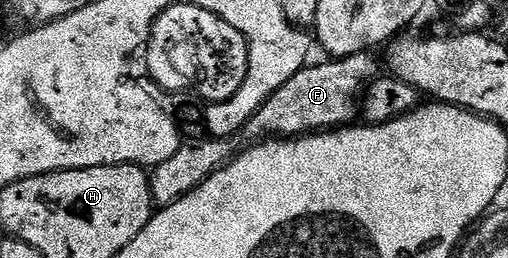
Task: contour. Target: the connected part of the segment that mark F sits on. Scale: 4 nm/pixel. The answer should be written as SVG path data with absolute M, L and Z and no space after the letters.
M372 54L346 55L334 58L329 63L321 63L318 67L306 65L301 68L287 85L283 85L268 99L262 107L255 112L243 128L243 135L249 141L264 141L270 137L300 137L310 133L336 129L354 122L359 115L359 98L362 89L378 74L377 63L372 59Z

